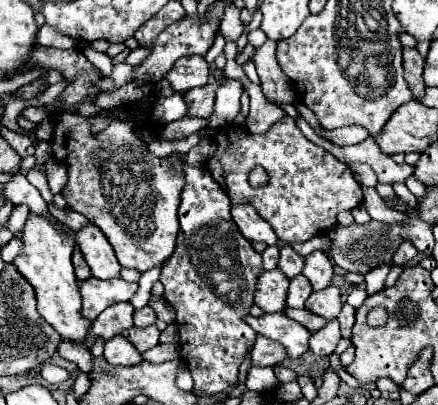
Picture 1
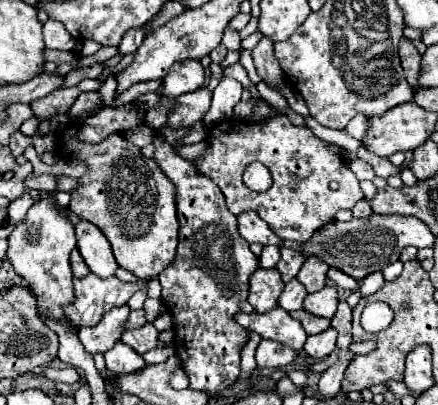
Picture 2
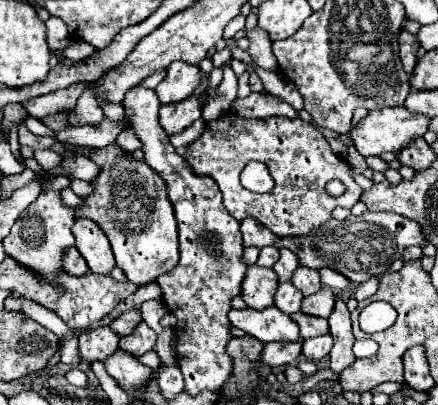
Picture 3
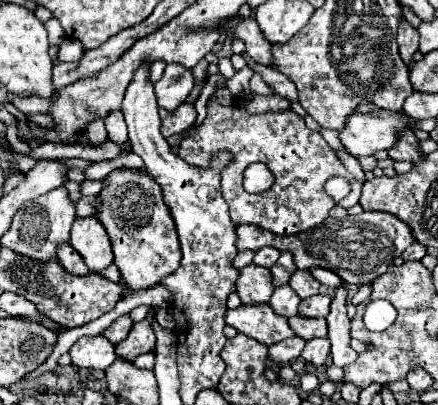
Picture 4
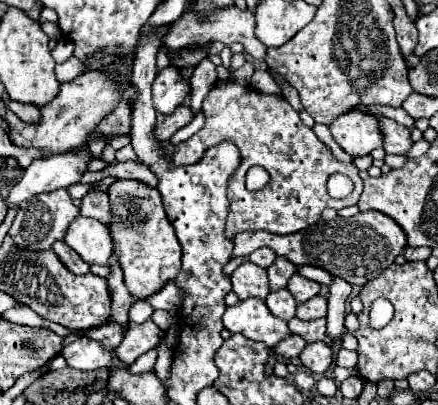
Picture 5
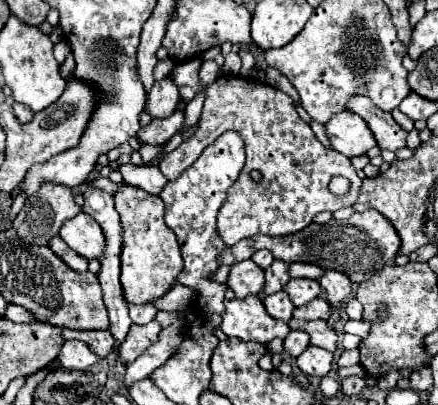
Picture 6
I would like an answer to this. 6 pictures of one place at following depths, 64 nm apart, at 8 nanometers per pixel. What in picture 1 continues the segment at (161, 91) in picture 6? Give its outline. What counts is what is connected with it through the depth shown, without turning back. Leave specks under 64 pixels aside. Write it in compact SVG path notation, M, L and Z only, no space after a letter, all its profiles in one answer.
M184 56L170 68L166 80L172 84L174 92L204 86L210 80L210 64L204 56Z

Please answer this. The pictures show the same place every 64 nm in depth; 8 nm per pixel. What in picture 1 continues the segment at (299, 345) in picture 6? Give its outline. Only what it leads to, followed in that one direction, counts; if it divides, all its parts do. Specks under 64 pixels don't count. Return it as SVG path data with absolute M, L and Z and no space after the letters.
M264 336L256 338L250 358L252 358L252 366L276 366L282 360L286 360L284 348L280 348L280 344L276 344Z

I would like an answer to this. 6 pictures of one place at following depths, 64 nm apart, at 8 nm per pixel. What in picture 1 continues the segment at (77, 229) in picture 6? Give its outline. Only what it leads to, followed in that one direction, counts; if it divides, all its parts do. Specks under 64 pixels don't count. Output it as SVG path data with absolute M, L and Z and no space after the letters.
M88 224L86 228L82 228L78 232L78 246L84 254L84 260L88 262L92 276L100 278L100 280L110 280L110 278L118 278L120 276L120 262L114 256L114 250L110 248L110 242L106 240L106 236L102 234L100 228L96 228L94 224Z

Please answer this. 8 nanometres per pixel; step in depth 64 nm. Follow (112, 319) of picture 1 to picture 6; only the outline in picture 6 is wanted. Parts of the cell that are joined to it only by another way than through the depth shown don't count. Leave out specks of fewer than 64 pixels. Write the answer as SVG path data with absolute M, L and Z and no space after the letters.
M68 340L64 342L64 348L58 354L58 360L64 368L70 370L88 370L90 366L98 364L102 358L98 354L94 354L90 350L90 346L86 346L80 340Z

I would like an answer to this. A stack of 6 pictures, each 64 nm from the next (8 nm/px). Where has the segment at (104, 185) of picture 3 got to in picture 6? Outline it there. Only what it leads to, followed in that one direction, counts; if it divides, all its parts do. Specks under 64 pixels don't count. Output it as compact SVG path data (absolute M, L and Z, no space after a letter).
M122 184L116 194L116 212L122 222L122 274L120 282L124 296L130 304L146 304L160 298L176 282L176 276L182 272L180 246L172 230L164 222L164 202L160 196L148 194L146 190Z

